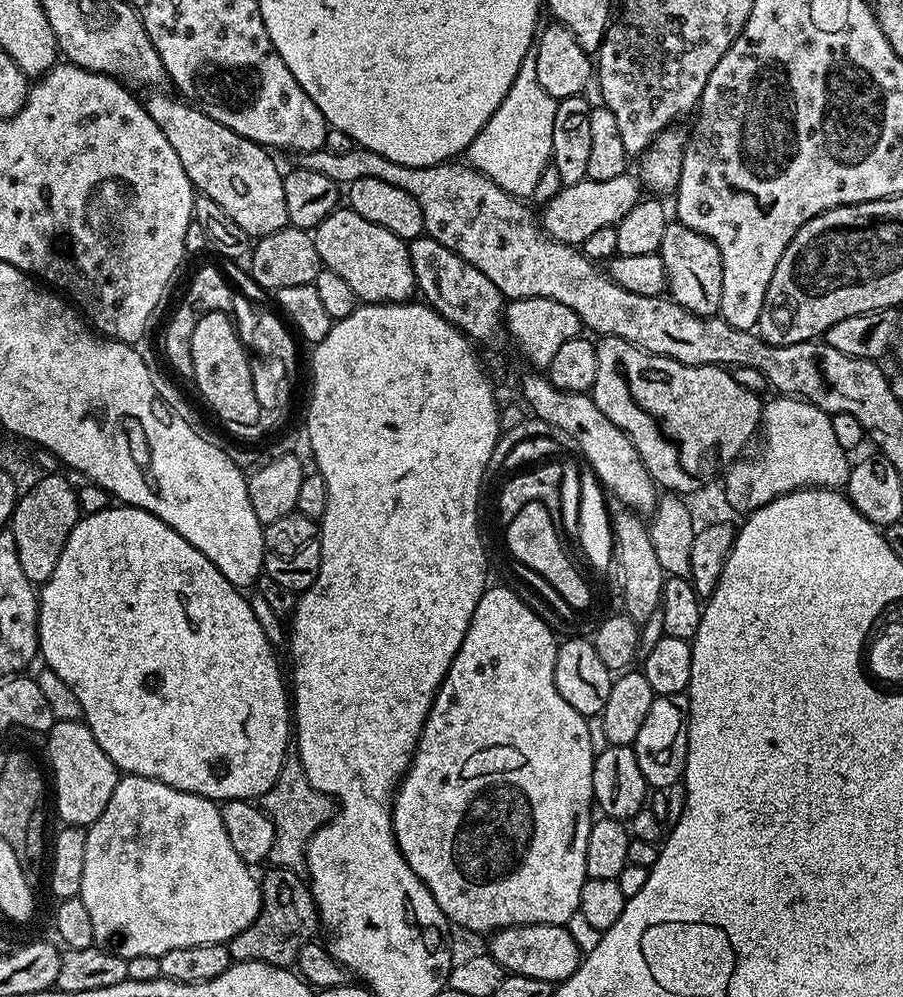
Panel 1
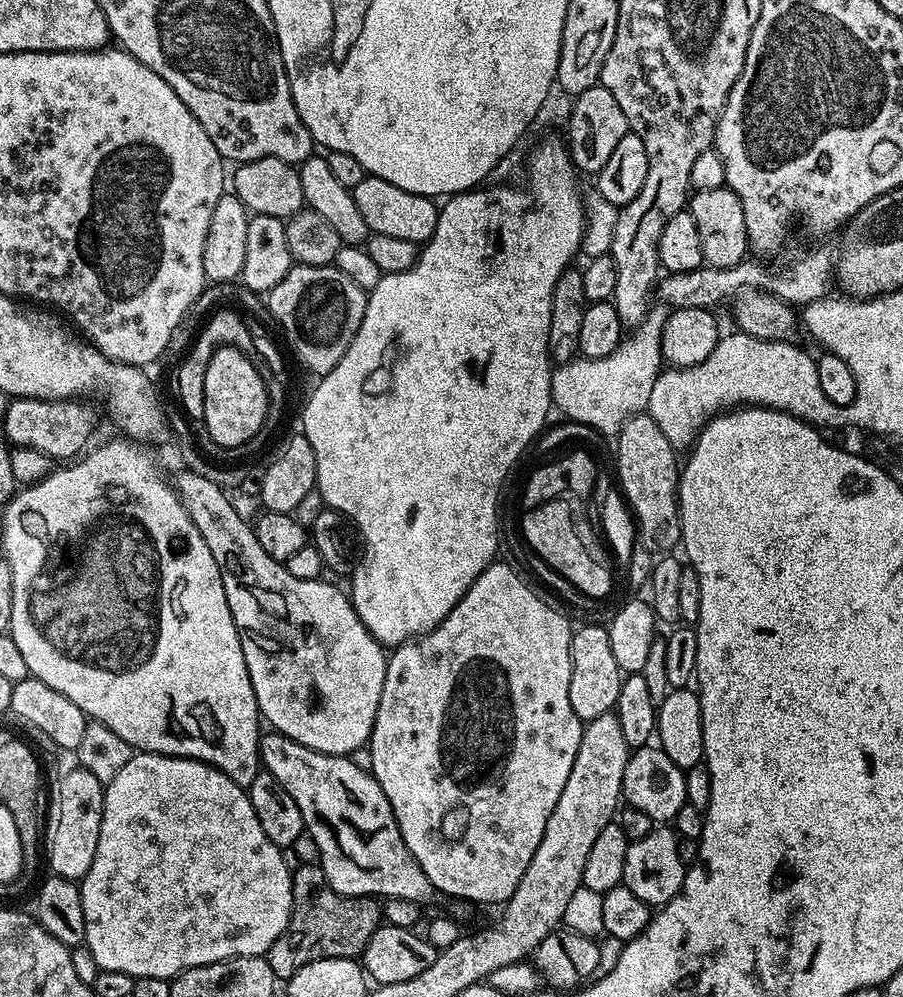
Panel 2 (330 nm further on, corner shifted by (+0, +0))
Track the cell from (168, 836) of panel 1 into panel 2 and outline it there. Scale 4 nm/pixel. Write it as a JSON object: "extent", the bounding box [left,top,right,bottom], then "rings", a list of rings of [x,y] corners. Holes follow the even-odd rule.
{"extent":[79,751,292,981],"rings":[[[137,751],[114,774],[114,778],[104,789],[104,809],[102,826],[98,834],[98,850],[94,850],[94,862],[90,870],[79,881],[84,915],[83,943],[94,954],[94,962],[100,970],[118,970],[130,977],[162,978],[171,981],[188,968],[203,964],[213,964],[228,960],[231,956],[264,956],[268,947],[286,930],[292,913],[292,872],[284,861],[285,853],[262,830],[258,814],[250,802],[247,791],[235,784],[225,772],[220,772],[210,764],[200,760],[190,760],[182,756],[159,756],[157,752]]]}

